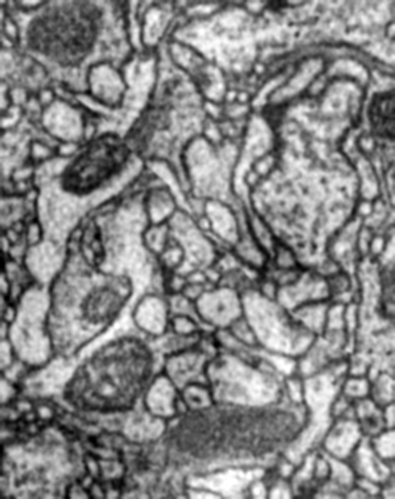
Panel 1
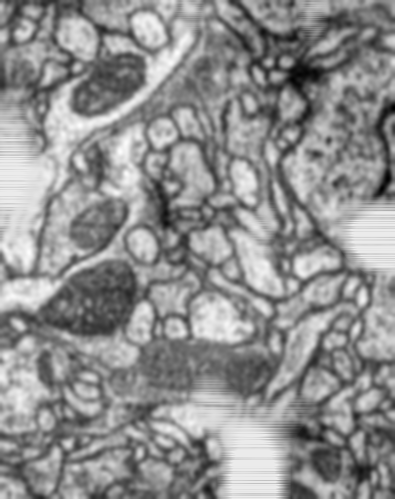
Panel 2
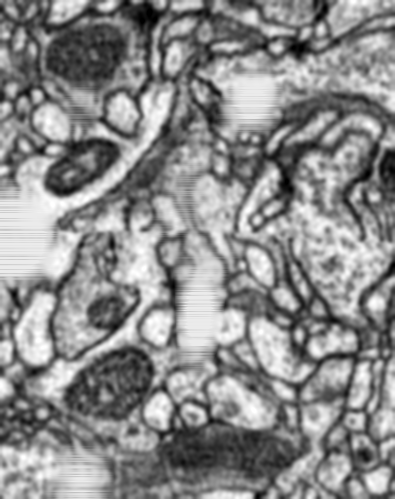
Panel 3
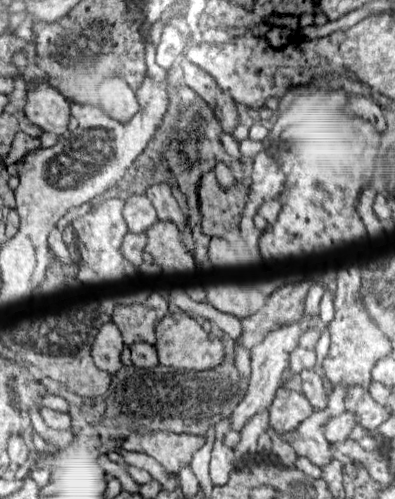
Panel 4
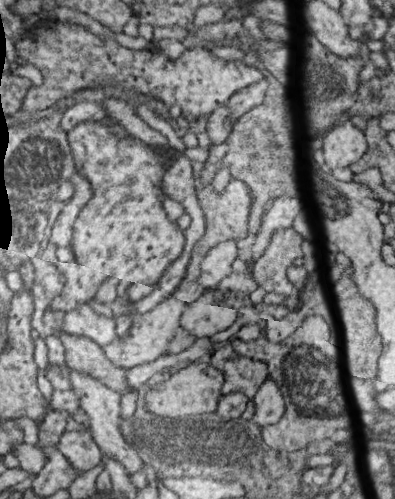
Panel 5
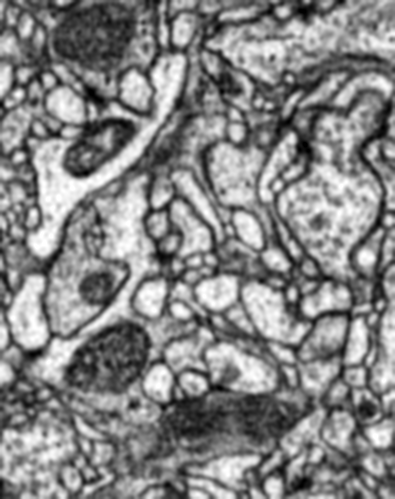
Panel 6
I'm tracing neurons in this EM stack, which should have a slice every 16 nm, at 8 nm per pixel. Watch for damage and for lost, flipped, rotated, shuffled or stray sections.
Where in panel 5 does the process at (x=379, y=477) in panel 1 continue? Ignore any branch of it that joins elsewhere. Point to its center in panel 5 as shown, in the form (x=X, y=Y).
(x=56, y=475)

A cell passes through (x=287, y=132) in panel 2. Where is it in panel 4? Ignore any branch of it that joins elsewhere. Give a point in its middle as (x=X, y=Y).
(x=270, y=211)

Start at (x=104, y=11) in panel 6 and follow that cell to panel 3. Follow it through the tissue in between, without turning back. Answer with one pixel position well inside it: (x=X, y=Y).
(x=99, y=54)

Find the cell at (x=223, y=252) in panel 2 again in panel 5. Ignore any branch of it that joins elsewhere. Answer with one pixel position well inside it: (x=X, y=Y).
(x=206, y=317)

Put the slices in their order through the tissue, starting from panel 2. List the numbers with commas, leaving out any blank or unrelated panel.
2, 4, 5, 1, 3, 6

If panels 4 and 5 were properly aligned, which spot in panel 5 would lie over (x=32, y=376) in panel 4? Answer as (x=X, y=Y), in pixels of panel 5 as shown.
(x=343, y=439)

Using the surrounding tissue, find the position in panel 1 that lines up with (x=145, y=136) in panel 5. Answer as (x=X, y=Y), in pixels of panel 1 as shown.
(x=291, y=92)

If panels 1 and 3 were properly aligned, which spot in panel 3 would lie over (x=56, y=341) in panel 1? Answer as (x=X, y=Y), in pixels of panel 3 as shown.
(x=59, y=343)

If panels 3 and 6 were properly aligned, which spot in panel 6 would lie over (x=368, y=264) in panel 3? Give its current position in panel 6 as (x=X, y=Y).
(x=355, y=219)

